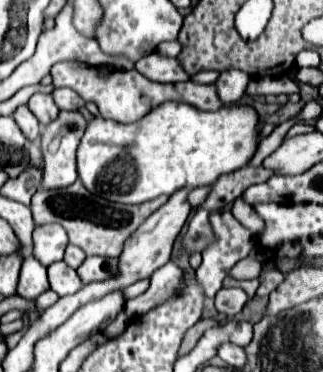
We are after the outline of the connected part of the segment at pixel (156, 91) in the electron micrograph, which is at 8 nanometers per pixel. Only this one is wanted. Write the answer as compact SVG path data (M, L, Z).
M58 62L52 66L50 70L52 76L52 84L54 88L72 88L76 90L86 102L96 102L96 106L100 108L100 116L102 118L112 118L116 122L136 122L142 116L146 116L152 108L156 108L162 102L168 100L176 100L176 102L186 102L190 106L196 106L198 110L218 110L222 108L222 102L216 94L214 84L204 86L204 84L196 84L192 80L188 82L176 82L176 84L162 84L162 82L152 82L146 76L142 76L138 70L114 70L108 78L100 78L96 68L82 64L82 62Z

